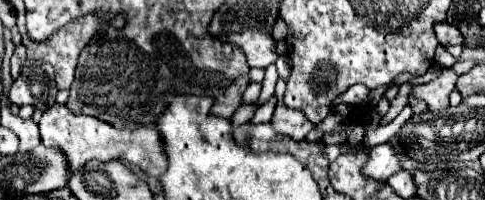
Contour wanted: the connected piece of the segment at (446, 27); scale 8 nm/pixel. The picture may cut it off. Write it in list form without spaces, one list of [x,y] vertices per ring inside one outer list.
[[[435,24],[435,34],[441,46],[449,46],[449,44],[463,44],[463,36],[459,32],[459,28],[451,26],[451,24]]]

